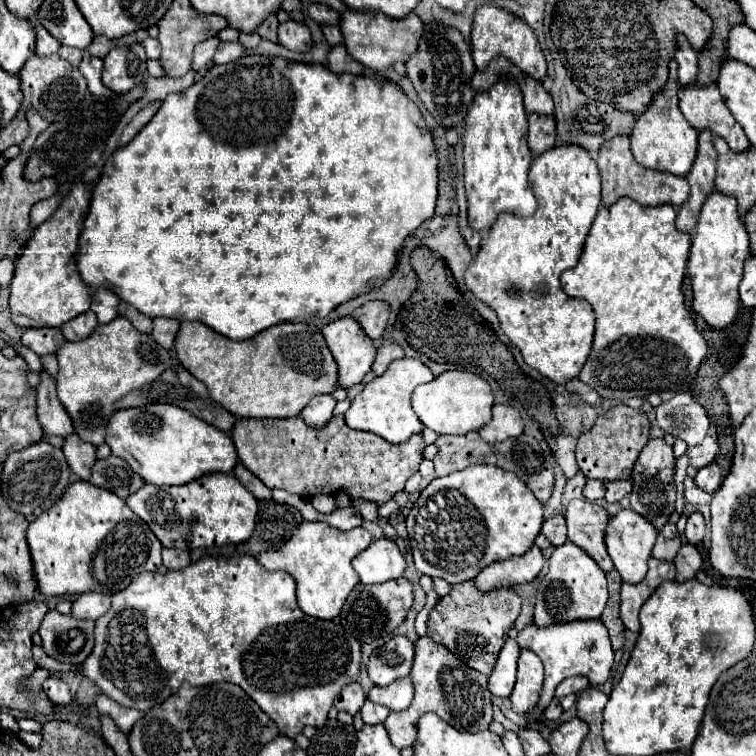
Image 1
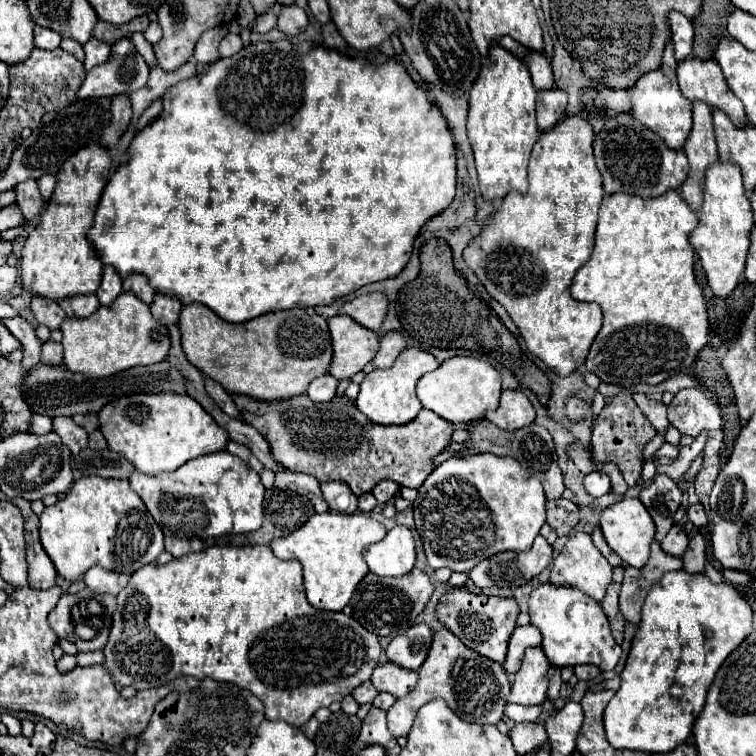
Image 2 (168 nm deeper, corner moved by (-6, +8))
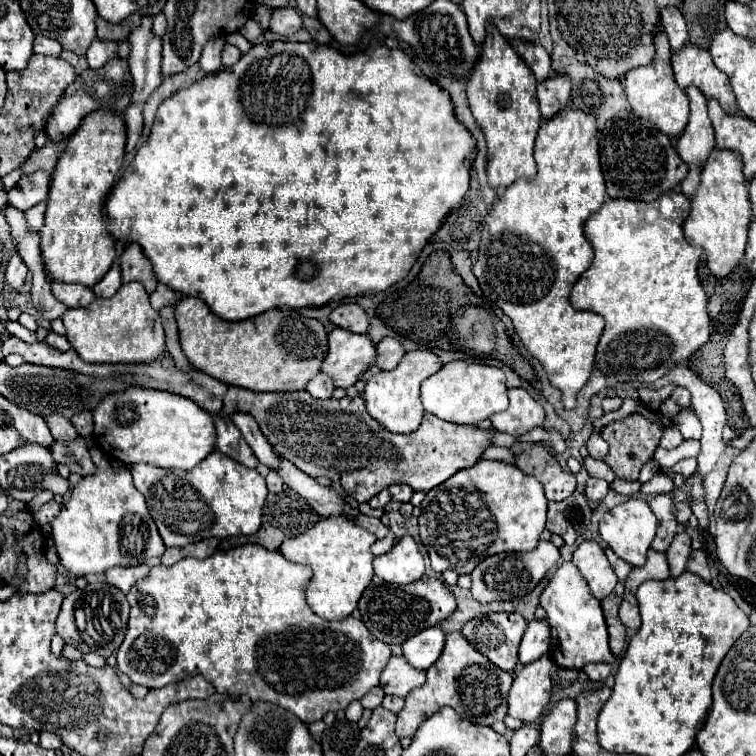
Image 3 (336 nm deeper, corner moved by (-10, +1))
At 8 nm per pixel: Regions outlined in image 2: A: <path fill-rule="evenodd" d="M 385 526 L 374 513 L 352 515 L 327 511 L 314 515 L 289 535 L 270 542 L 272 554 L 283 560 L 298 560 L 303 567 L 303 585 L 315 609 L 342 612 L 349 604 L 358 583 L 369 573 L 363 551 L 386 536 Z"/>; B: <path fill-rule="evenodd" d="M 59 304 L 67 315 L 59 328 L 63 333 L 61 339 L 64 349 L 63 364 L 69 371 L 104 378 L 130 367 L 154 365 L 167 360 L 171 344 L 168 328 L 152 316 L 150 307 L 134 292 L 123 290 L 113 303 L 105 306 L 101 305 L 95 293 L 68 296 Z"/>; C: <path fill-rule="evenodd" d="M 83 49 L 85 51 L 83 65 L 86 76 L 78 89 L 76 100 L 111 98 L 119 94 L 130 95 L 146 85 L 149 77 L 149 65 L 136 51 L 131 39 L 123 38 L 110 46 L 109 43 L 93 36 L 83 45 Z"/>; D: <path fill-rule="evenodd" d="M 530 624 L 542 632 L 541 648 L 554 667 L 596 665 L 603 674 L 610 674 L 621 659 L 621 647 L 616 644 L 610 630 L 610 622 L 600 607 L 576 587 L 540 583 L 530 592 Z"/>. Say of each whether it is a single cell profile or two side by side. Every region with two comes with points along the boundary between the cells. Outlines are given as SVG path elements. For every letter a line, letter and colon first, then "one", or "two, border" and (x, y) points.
A: one
B: two, border (101, 305), (87, 316), (67, 316)
C: two, border (111, 46), (109, 56), (103, 62), (92, 66), (86, 71)
D: one

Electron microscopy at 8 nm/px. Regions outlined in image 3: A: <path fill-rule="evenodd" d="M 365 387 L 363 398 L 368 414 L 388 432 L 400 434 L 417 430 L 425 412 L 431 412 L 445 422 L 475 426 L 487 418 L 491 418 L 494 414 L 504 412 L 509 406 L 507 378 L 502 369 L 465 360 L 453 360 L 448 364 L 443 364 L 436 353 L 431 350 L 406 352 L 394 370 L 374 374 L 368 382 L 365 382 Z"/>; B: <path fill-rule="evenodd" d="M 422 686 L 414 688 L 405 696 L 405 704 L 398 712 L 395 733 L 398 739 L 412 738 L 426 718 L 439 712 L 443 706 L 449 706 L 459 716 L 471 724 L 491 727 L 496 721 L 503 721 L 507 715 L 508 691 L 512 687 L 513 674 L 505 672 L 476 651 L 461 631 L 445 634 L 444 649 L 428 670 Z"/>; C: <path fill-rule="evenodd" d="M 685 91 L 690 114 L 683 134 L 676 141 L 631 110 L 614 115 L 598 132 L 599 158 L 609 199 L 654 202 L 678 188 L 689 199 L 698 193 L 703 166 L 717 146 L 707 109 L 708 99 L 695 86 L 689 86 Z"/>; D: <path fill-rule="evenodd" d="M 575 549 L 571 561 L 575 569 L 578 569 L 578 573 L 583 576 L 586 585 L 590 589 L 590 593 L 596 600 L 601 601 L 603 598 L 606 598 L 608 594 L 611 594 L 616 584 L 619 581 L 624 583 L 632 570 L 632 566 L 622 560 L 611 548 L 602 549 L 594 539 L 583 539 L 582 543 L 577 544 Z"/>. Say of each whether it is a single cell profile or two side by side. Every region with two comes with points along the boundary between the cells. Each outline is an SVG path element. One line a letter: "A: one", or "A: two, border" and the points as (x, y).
A: two, border (443, 364), (420, 385), (420, 401), (425, 411)
B: one
C: two, border (675, 141), (674, 148), (678, 156), (688, 167), (687, 174), (680, 182), (679, 188)
D: two, border (605, 550), (604, 553), (607, 561), (618, 581)

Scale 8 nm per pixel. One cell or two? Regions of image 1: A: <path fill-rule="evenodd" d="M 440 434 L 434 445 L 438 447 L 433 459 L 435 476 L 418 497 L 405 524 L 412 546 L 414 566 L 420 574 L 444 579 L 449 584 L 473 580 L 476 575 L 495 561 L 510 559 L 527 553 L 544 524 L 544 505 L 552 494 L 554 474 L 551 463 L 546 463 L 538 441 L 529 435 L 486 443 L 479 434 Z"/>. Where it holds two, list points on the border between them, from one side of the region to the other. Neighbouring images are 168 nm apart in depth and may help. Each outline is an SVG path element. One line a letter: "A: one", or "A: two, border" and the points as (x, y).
A: two, border (434, 477), (445, 476), (475, 463), (499, 466), (503, 470), (513, 472), (544, 504)

